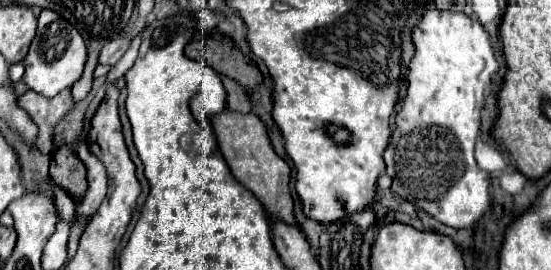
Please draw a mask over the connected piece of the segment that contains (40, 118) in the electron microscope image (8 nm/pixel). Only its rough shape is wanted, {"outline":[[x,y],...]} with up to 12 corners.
{"outline":[[27,91],[17,105],[39,129],[35,147],[53,151],[57,121],[73,109],[71,91],[47,99]]}

